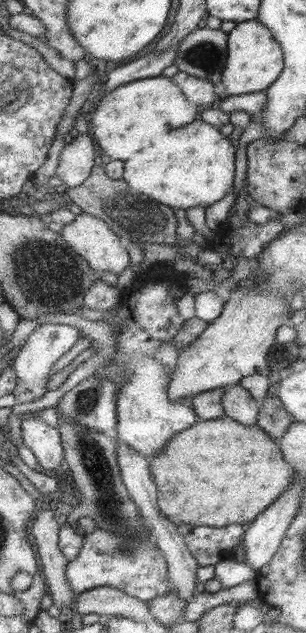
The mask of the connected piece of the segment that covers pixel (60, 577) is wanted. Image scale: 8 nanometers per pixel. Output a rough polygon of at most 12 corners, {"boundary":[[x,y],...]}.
{"boundary":[[39,511],[32,534],[53,603],[70,615],[75,593],[60,548],[62,517]]}

